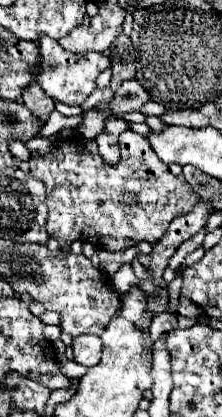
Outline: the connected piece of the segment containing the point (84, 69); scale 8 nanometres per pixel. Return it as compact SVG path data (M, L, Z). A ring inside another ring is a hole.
M40 36L36 44L40 48L40 62L42 62L42 72L38 74L36 82L50 98L68 106L80 106L96 90L96 78L100 76L100 72L110 68L110 58L100 52L72 54L68 50L62 50L62 46L48 36Z

